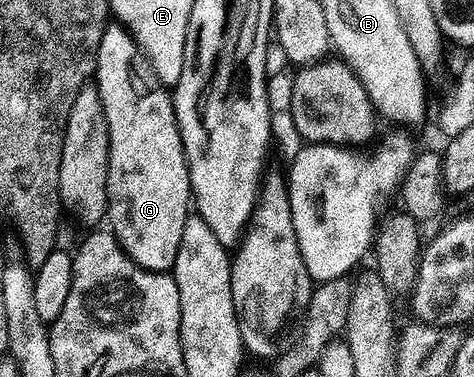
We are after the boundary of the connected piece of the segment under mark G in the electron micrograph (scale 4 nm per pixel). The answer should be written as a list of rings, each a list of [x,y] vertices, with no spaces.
[[[122,24],[108,25],[105,36],[101,40],[101,52],[97,60],[94,81],[99,87],[101,104],[105,112],[107,127],[111,133],[111,167],[109,168],[109,184],[107,185],[107,218],[111,222],[110,229],[113,231],[115,239],[123,247],[124,252],[142,268],[149,270],[152,274],[166,274],[174,271],[177,252],[181,248],[181,240],[185,236],[185,224],[193,210],[193,195],[191,193],[191,169],[187,166],[187,154],[183,150],[183,131],[179,128],[179,118],[175,114],[175,104],[168,87],[164,86],[155,76],[151,69],[150,62],[147,61],[139,45],[135,43],[135,38],[130,30]]]

